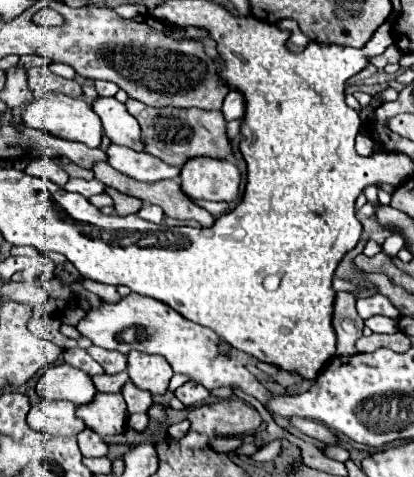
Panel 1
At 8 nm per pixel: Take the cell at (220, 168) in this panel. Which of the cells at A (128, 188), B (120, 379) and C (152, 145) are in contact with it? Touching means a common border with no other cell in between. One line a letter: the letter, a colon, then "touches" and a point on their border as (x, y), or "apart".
A: touches (183, 190)
B: apart
C: touches (207, 157)

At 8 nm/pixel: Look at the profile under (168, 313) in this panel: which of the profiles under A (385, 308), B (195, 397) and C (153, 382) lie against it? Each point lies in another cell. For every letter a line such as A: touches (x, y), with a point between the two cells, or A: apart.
A: apart
B: touches (201, 385)
C: touches (156, 354)

